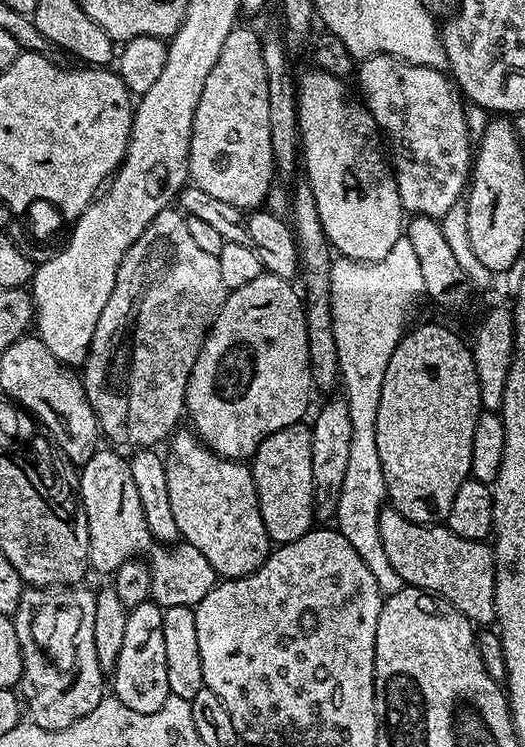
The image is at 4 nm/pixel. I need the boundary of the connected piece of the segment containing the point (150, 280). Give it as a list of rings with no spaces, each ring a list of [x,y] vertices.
[[[175,207],[162,210],[162,214],[158,214],[158,218],[154,218],[154,222],[150,222],[150,226],[146,226],[146,230],[142,230],[138,242],[134,242],[134,246],[130,246],[130,250],[126,250],[126,258],[122,258],[122,266],[118,266],[118,278],[114,282],[114,290],[110,290],[110,298],[107,300],[106,306],[102,309],[102,314],[98,318],[98,326],[94,326],[94,338],[88,347],[88,357],[82,365],[82,383],[86,398],[94,410],[96,419],[100,422],[103,435],[105,437],[109,436],[117,444],[113,444],[117,449],[155,449],[157,446],[160,446],[156,444],[162,443],[163,440],[165,443],[172,433],[177,431],[179,424],[176,423],[179,422],[180,416],[182,420],[186,412],[184,406],[186,386],[188,385],[190,374],[194,370],[194,362],[198,362],[198,354],[202,350],[204,340],[208,336],[209,330],[212,329],[212,323],[218,318],[229,291],[230,289],[226,286],[226,282],[222,282],[218,258],[214,254],[204,253],[194,243],[194,238],[186,227],[184,212],[177,210]]]

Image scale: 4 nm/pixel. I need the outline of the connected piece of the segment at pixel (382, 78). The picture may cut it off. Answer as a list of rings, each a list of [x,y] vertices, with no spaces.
[[[365,56],[359,61],[358,76],[359,72],[359,95],[390,149],[405,213],[444,216],[450,206],[461,203],[474,163],[465,97],[447,71],[414,66],[393,56]]]

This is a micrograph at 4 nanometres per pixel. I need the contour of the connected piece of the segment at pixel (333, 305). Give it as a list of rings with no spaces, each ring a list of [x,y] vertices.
[[[401,234],[398,242],[386,258],[378,262],[365,260],[351,260],[345,256],[337,255],[332,262],[330,270],[330,314],[333,316],[334,343],[338,346],[338,362],[340,363],[340,378],[342,381],[343,397],[350,406],[350,459],[346,469],[346,479],[342,481],[342,494],[338,498],[335,527],[358,550],[362,562],[370,566],[370,574],[374,574],[380,591],[385,597],[393,596],[399,588],[405,587],[404,579],[390,566],[390,558],[386,558],[386,550],[382,548],[382,534],[378,530],[378,518],[381,508],[388,500],[388,487],[386,478],[382,474],[382,458],[378,458],[378,401],[382,398],[382,382],[386,378],[386,368],[390,366],[390,354],[398,346],[409,327],[408,315],[416,304],[419,296],[425,295],[422,282],[422,269],[414,246],[408,241],[407,235]]]

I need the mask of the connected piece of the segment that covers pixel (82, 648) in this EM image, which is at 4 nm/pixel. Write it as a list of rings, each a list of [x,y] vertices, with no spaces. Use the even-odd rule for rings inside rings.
[[[66,586],[61,590],[25,591],[14,614],[14,630],[18,630],[18,646],[22,646],[24,663],[18,688],[27,715],[28,712],[32,715],[29,716],[31,723],[42,726],[42,730],[66,730],[66,726],[74,726],[78,718],[86,718],[106,695],[106,672],[98,666],[92,641],[96,605],[93,597],[82,589]],[[60,612],[76,615],[76,632],[72,632],[70,642],[57,647],[56,657],[47,656],[44,652],[51,650],[53,641],[46,635],[46,626],[51,625],[54,614]]]

